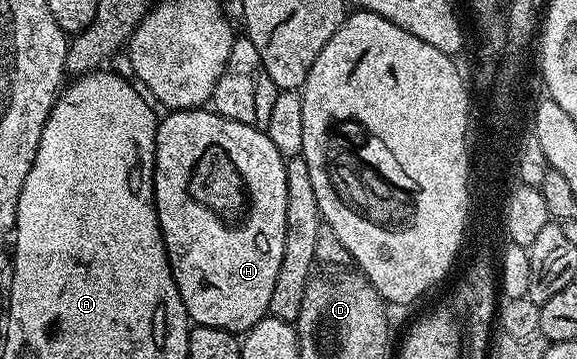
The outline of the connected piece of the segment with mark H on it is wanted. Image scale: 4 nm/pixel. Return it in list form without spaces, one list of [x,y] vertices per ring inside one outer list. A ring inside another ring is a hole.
[[[209,108],[175,110],[166,113],[158,121],[155,164],[153,165],[153,199],[173,279],[179,288],[179,296],[185,305],[185,313],[196,325],[223,328],[234,332],[247,332],[259,319],[269,314],[271,292],[275,292],[275,276],[279,276],[279,264],[283,264],[283,244],[287,228],[287,172],[285,171],[285,163],[286,159],[282,157],[265,130],[257,130],[254,126],[239,124],[235,120],[224,118],[222,114]]]

